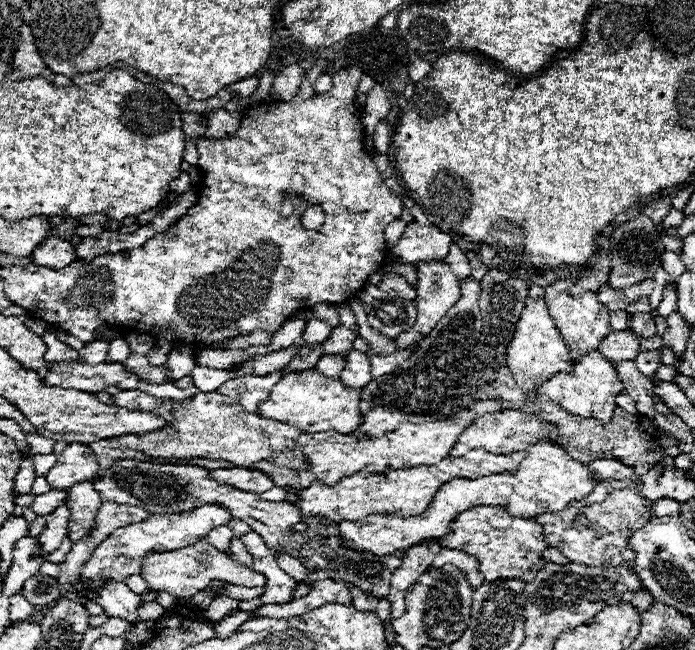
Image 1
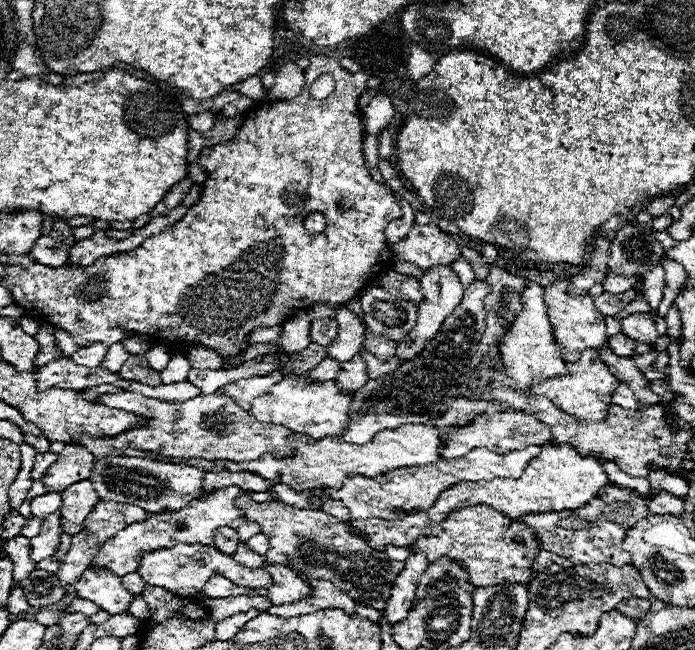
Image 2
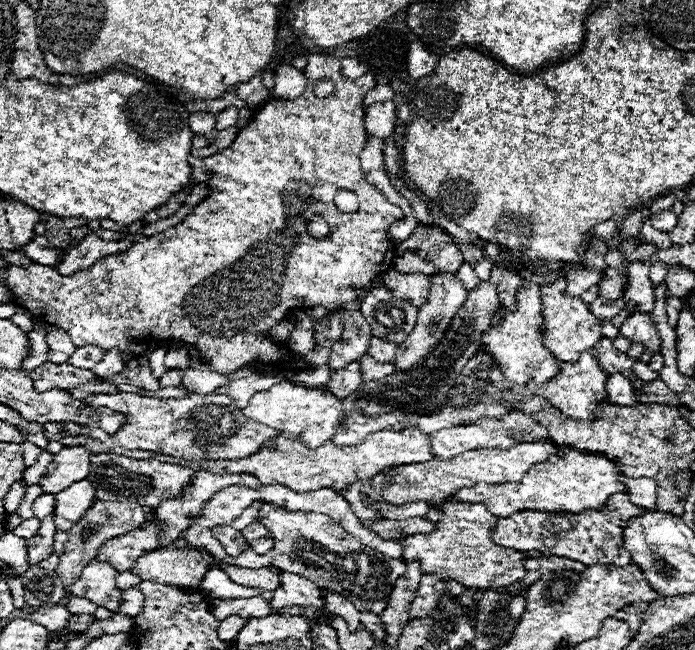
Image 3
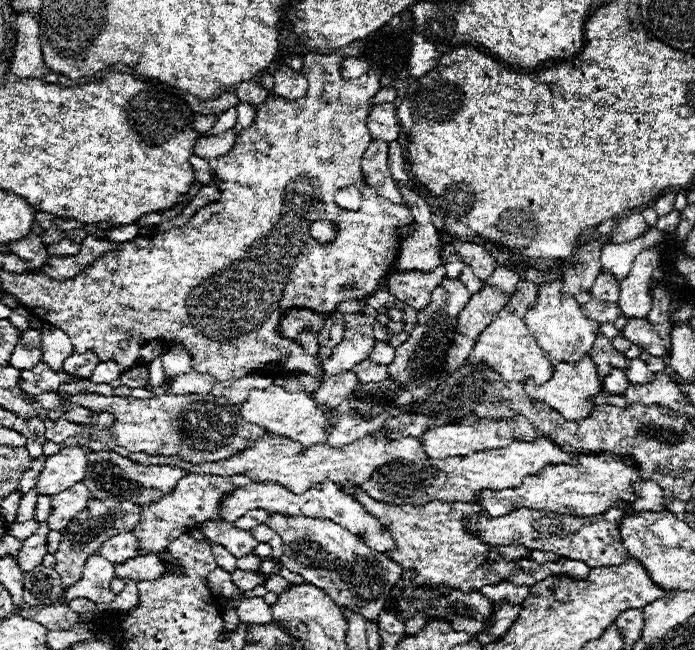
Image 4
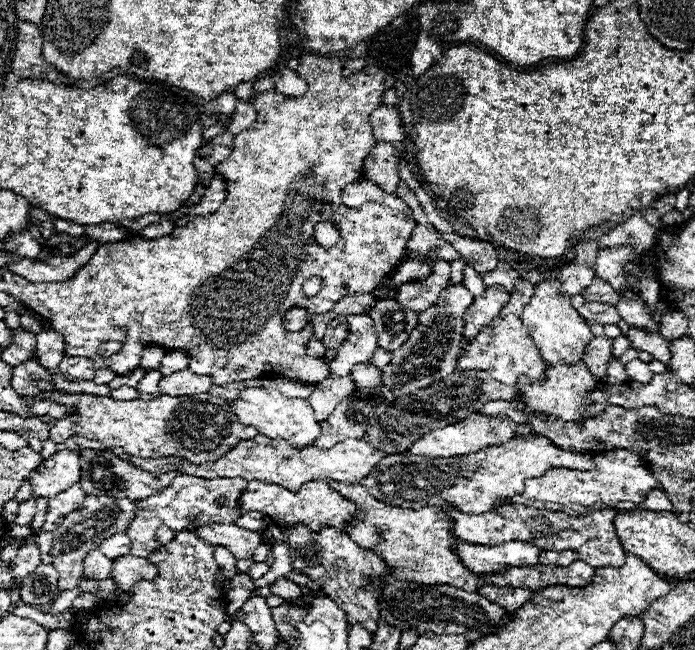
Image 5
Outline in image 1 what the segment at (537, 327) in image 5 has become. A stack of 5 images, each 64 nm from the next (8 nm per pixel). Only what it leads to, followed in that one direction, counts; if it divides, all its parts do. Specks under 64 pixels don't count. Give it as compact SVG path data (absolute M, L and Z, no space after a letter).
M558 280L546 286L546 306L572 358L578 358L580 354L588 354L590 350L596 350L600 346L600 342L610 334L610 324L608 324L608 310L602 304L598 304L594 292L584 292L582 296L570 296L568 286L570 286L568 280Z

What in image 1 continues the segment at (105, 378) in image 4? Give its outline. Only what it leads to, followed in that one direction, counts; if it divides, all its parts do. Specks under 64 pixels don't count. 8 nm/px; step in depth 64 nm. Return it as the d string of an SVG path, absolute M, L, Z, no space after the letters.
M124 338L112 340L112 342L110 342L110 352L108 352L106 362L126 362L128 354L130 354L130 348L128 348L128 344L126 344Z

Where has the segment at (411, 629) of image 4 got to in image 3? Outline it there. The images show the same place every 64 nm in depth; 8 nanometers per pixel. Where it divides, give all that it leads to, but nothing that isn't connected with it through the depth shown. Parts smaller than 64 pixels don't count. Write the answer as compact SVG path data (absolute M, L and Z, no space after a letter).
M422 576L414 604L409 610L409 620L414 618L424 618L434 611L440 598L446 593L456 596L464 590L462 584L446 584L444 580L438 580L436 576Z

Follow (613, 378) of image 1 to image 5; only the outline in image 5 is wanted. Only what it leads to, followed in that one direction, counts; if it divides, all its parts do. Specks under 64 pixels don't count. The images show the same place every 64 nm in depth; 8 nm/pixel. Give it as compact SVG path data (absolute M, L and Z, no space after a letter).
M576 362L576 364L558 364L558 366L548 366L546 370L546 380L544 382L530 382L528 386L524 386L520 400L528 404L530 410L534 412L546 412L552 414L560 420L578 420L584 414L584 392L590 392L596 388L596 380L594 376L588 372L584 362Z

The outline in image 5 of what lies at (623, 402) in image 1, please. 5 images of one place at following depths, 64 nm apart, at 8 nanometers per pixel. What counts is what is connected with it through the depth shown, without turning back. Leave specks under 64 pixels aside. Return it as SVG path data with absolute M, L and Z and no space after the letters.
M614 358L614 360L610 360L608 362L608 384L624 384L628 378L626 378L626 374L624 374L624 366Z

